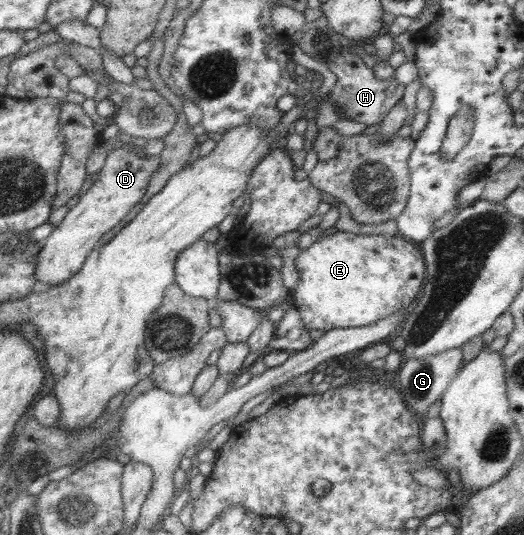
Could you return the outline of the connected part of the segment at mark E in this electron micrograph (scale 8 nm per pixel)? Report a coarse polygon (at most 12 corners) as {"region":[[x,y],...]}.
{"region":[[337,231],[295,258],[306,329],[369,326],[421,291],[419,246]]}

